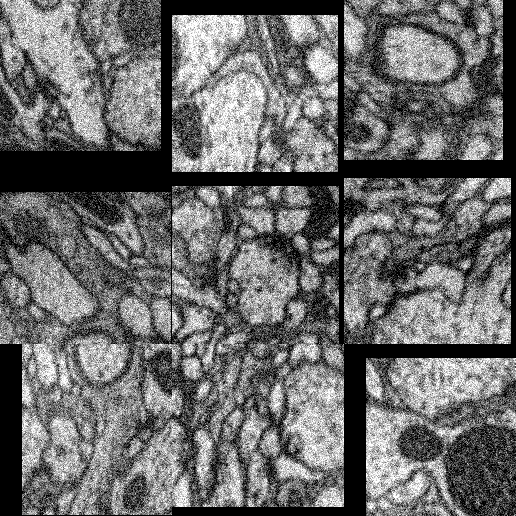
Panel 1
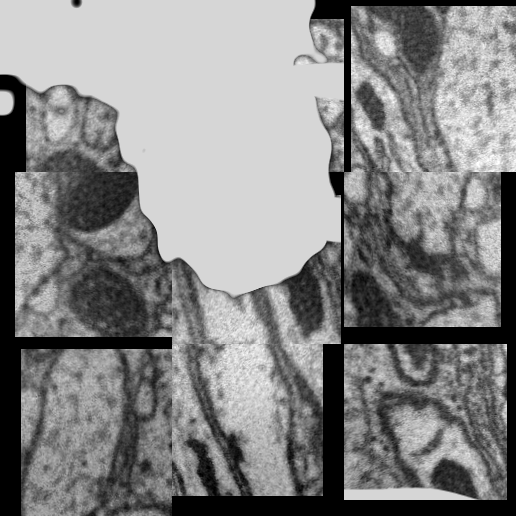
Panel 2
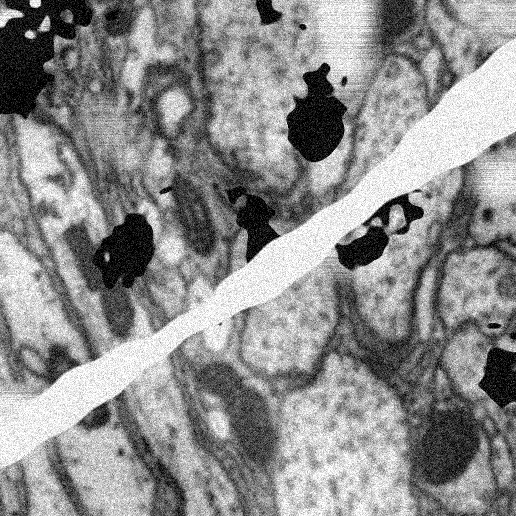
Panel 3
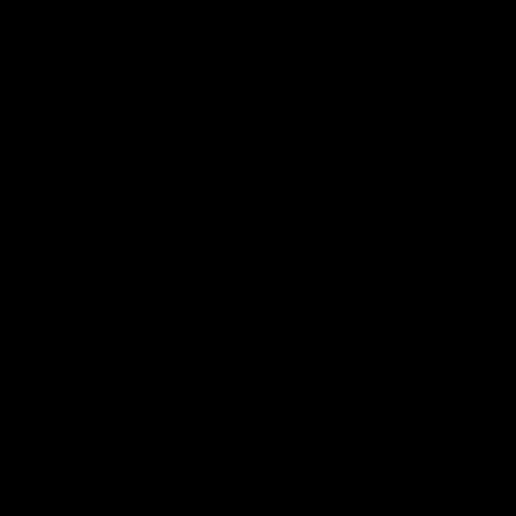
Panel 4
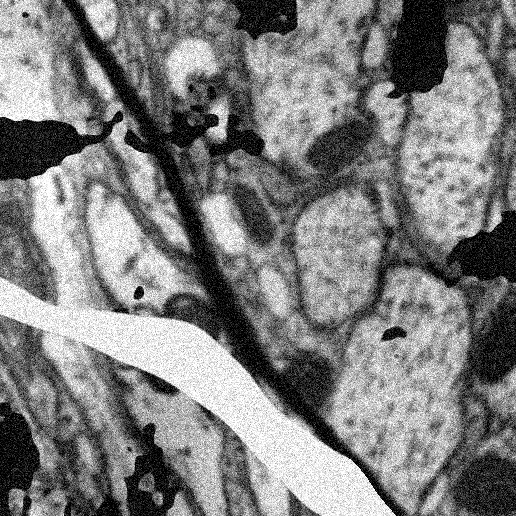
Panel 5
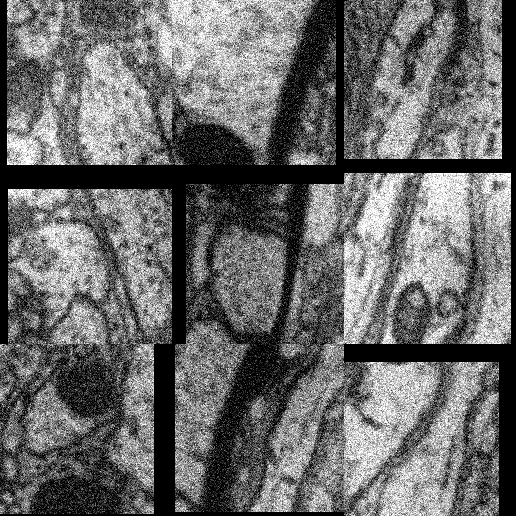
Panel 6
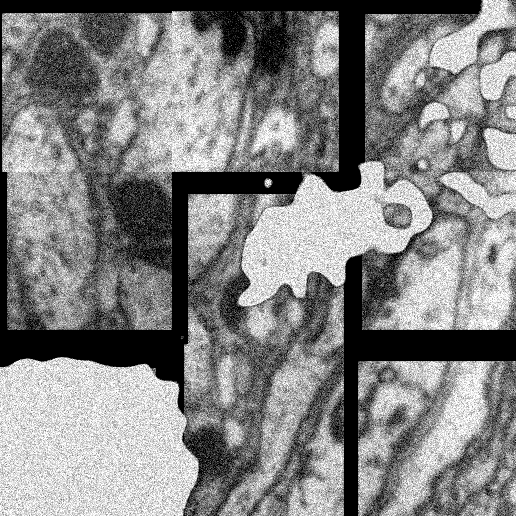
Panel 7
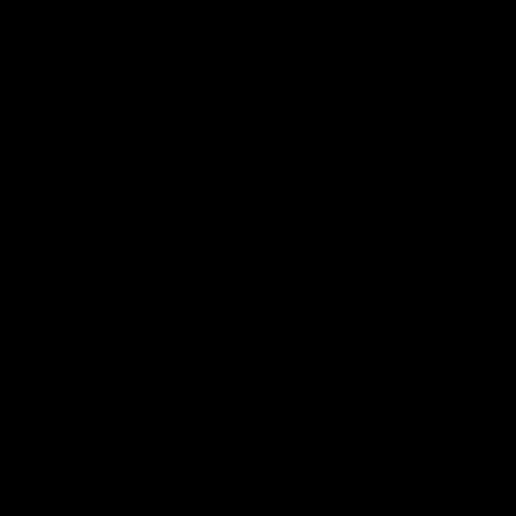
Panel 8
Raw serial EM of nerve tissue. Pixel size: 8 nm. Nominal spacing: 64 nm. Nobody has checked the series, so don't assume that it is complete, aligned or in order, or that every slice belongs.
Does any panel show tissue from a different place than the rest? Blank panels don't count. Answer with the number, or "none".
1

